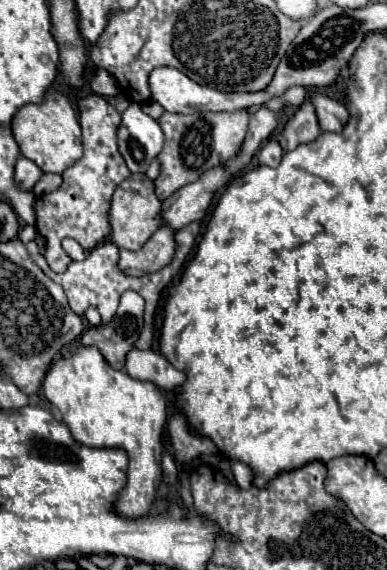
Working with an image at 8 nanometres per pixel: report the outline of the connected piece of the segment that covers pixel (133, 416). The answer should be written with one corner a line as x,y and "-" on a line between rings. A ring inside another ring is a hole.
78,347
50,367
44,379
46,399
60,409
72,437
86,447
120,447
128,453
128,483
114,501
114,513
138,519
150,515
162,481
162,431
166,425
166,399
150,381
132,379
114,371
96,347

